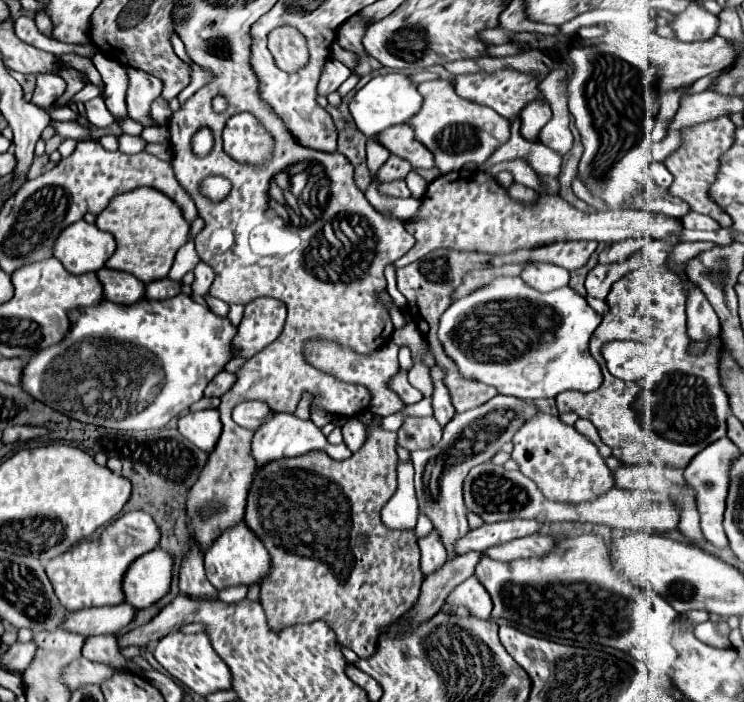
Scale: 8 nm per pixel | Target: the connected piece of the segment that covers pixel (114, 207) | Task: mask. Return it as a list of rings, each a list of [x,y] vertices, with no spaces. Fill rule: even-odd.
[[[146,187],[114,197],[114,201],[110,201],[110,205],[96,217],[96,227],[112,233],[118,245],[106,267],[132,273],[144,283],[168,277],[176,251],[190,235],[190,223],[184,219],[182,209],[170,197],[164,197],[162,191]]]

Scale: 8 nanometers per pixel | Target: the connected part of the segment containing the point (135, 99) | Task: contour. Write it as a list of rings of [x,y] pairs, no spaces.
[[[128,69],[128,77],[130,77],[130,85],[128,85],[128,95],[126,95],[126,103],[128,103],[128,115],[136,121],[140,121],[142,125],[154,125],[146,113],[150,111],[152,101],[156,101],[162,95],[162,81],[150,73],[138,71],[138,69]]]

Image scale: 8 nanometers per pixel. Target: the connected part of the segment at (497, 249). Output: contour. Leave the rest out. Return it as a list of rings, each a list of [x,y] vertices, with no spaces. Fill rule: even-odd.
[[[452,171],[432,181],[424,193],[424,203],[418,215],[406,223],[406,231],[412,233],[416,245],[400,257],[394,265],[406,267],[432,249],[450,247],[484,253],[510,253],[516,249],[540,247],[564,239],[578,241],[622,241],[628,237],[664,239],[682,229],[680,221],[666,215],[650,215],[632,209],[606,209],[598,213],[582,213],[560,197],[540,197],[536,205],[522,205],[512,201],[506,191],[484,171]]]

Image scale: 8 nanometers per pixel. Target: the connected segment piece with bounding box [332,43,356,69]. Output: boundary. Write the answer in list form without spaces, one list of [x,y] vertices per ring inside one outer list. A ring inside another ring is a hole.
[[[332,45],[332,57],[336,57],[338,61],[342,61],[346,67],[354,67],[356,65],[356,57],[354,57],[354,53],[350,53],[350,51],[344,51],[340,45]]]

